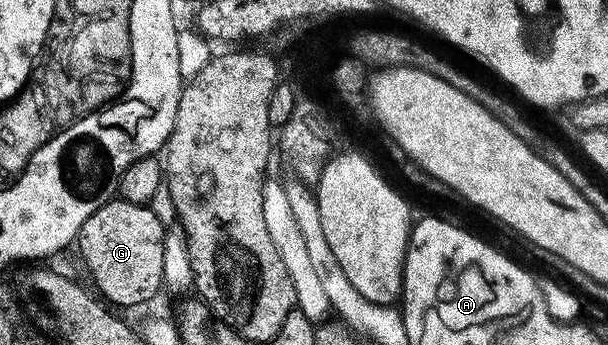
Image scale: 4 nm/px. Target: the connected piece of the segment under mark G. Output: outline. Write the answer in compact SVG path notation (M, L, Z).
M113 199L107 201L86 223L82 223L78 246L80 257L88 267L88 273L96 284L95 290L109 306L144 305L156 297L156 292L164 285L164 234L166 225L160 222L158 214L148 205L139 205Z

